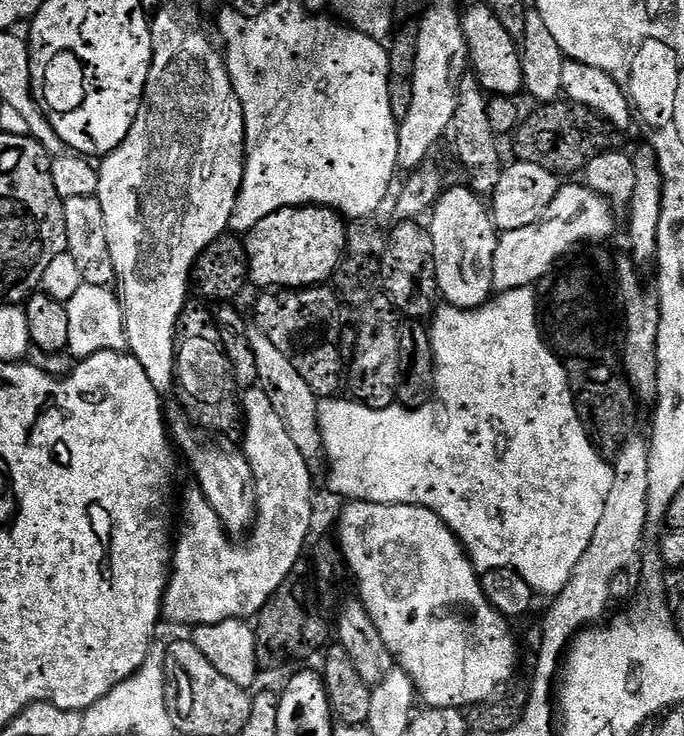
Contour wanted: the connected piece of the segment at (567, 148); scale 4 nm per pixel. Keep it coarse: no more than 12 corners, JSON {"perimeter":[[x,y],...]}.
{"perimeter":[[561,98],[521,119],[521,164],[558,178],[613,147],[613,129]]}

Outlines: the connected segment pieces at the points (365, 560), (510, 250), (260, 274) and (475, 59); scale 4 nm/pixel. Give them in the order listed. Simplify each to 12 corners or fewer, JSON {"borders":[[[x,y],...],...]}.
{"borders":[[[409,504],[343,505],[338,551],[430,708],[489,703],[509,621]],[[560,187],[541,220],[499,233],[494,288],[532,288],[579,244],[615,234],[613,205]],[[283,208],[243,237],[260,290],[331,281],[345,221]],[[480,2],[460,29],[485,93],[519,97],[517,37]]]}

